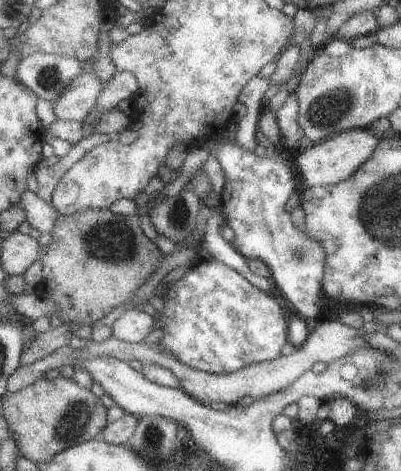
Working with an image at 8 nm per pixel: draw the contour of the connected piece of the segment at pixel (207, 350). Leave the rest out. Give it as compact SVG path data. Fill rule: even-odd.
M192 261L182 279L170 283L169 288L162 314L156 321L157 327L165 333L159 339L159 346L188 367L211 374L229 374L244 366L274 359L287 342L280 305L272 296L252 286L243 275L219 261Z

